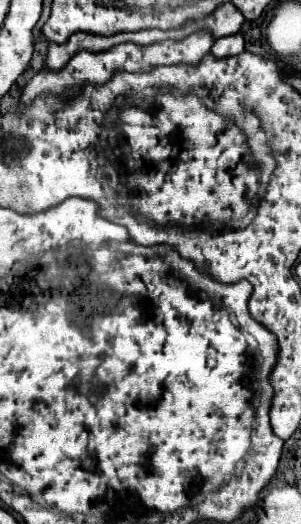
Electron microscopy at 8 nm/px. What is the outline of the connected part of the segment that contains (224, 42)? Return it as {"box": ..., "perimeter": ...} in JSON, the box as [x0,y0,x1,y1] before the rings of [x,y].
{"box":[210,34,244,58],"perimeter":[[[242,34],[218,38],[214,42],[214,46],[210,48],[210,54],[214,58],[228,58],[228,56],[236,56],[240,52],[244,52],[244,38],[242,38]]]}

